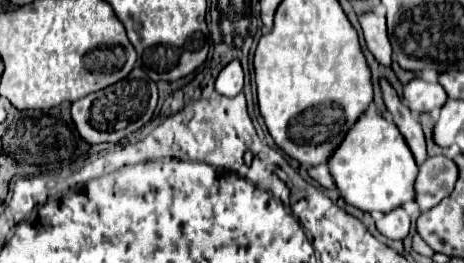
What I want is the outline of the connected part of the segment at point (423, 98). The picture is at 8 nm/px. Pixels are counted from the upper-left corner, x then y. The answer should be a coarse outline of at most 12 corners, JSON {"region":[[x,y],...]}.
{"region":[[415,78],[405,86],[413,112],[433,112],[445,104],[441,84]]}

